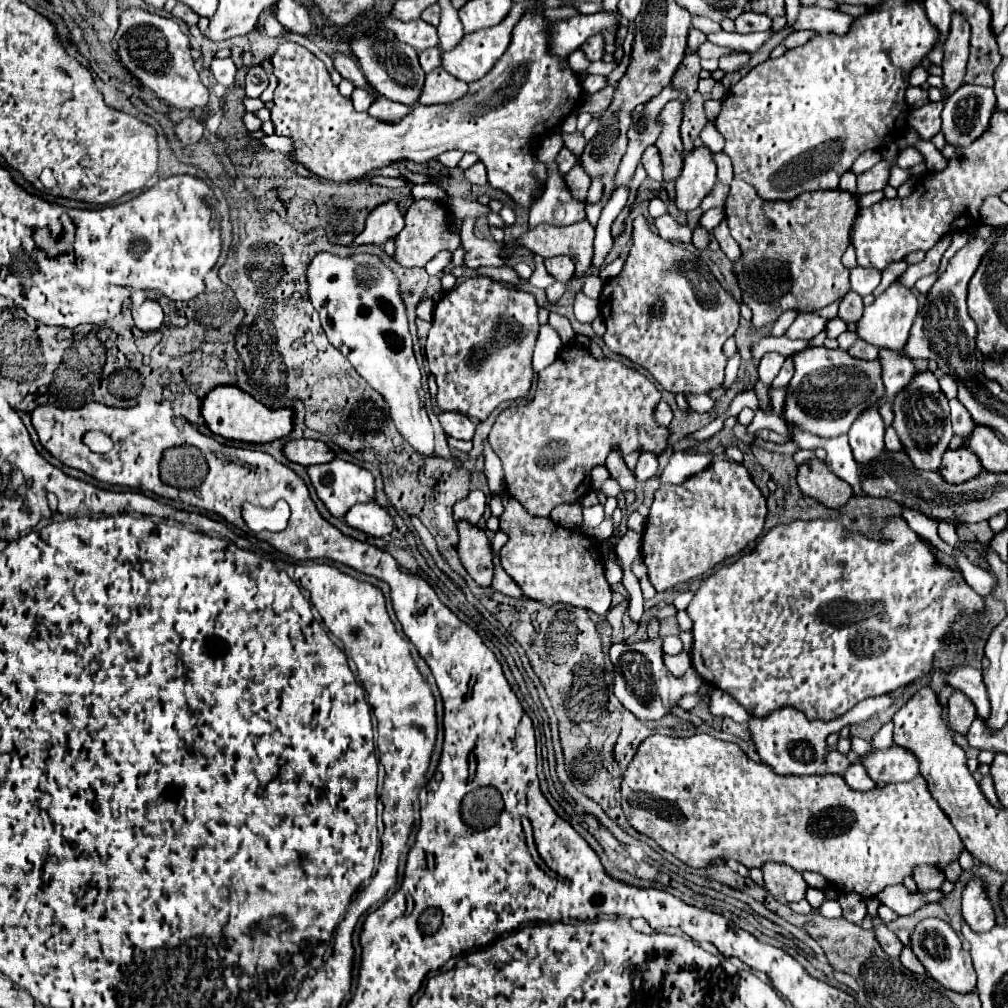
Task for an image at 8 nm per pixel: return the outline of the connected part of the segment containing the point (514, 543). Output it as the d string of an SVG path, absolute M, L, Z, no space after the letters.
M504 494L502 504L504 514L500 518L500 530L508 534L508 542L500 548L500 564L506 574L522 588L524 596L544 602L546 606L568 604L604 616L610 608L612 590L604 578L600 544L590 536L572 534L568 530L540 534L540 524L544 522L542 518L530 516L508 494Z

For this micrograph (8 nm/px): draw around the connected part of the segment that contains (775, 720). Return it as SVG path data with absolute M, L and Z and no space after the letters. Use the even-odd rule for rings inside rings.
M880 696L862 700L862 704L856 704L848 714L844 714L838 720L832 720L830 724L822 724L822 720L808 720L802 716L802 712L794 708L780 708L778 712L772 712L766 718L750 718L748 728L752 734L752 740L756 744L758 756L764 764L768 764L776 774L780 776L814 776L822 772L824 760L826 760L826 738L832 732L842 730L846 724L868 720L872 714L878 714L882 710L888 710L892 706L894 698Z

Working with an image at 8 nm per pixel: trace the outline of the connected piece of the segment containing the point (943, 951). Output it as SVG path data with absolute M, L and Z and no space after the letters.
M926 918L912 930L912 950L918 956L918 960L924 964L928 976L942 984L948 990L968 994L976 990L976 972L970 960L970 954L962 948L962 942L958 934L952 930L950 924L938 920L938 918Z

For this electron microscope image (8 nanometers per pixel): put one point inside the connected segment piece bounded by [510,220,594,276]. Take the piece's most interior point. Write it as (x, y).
(575, 241)

